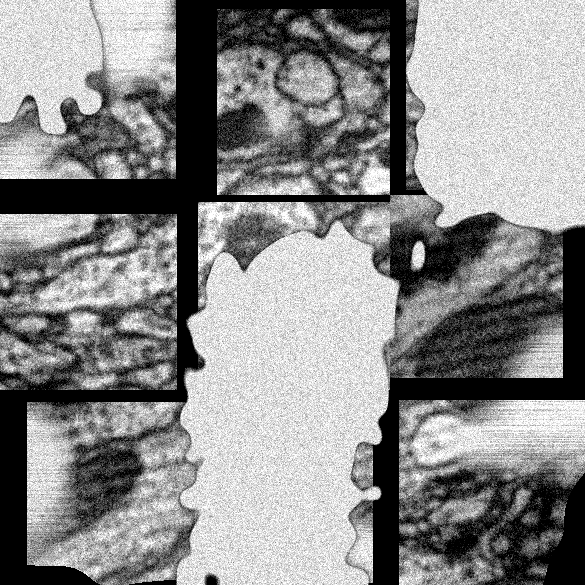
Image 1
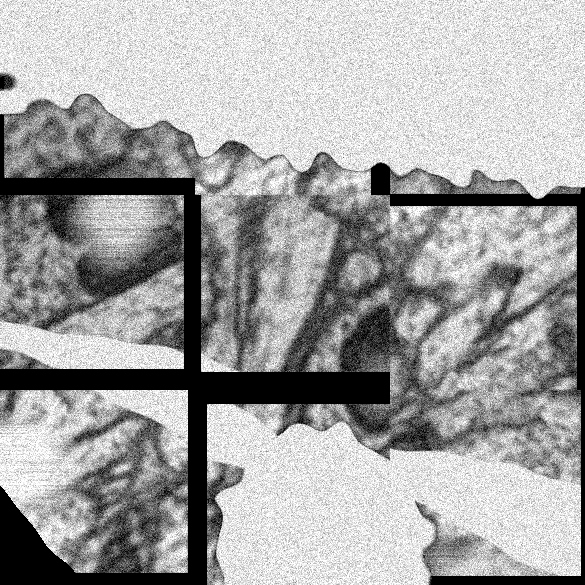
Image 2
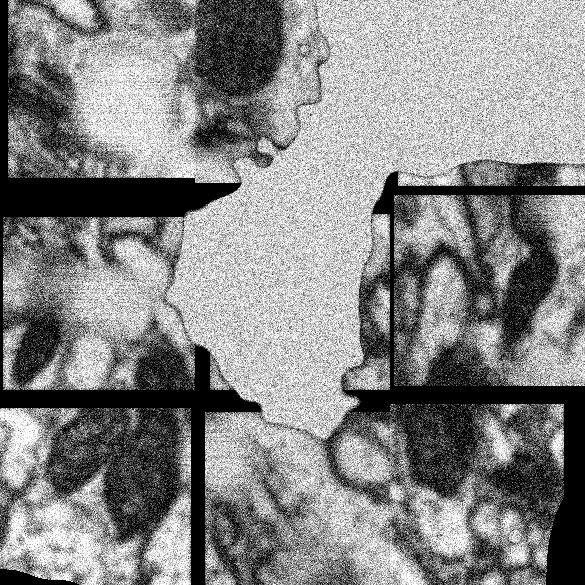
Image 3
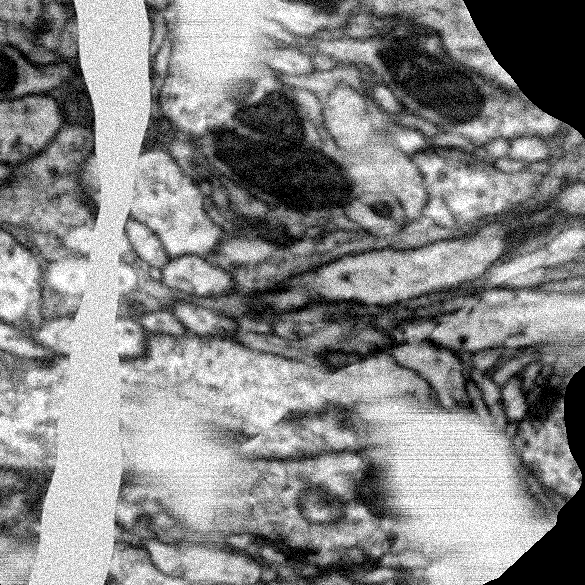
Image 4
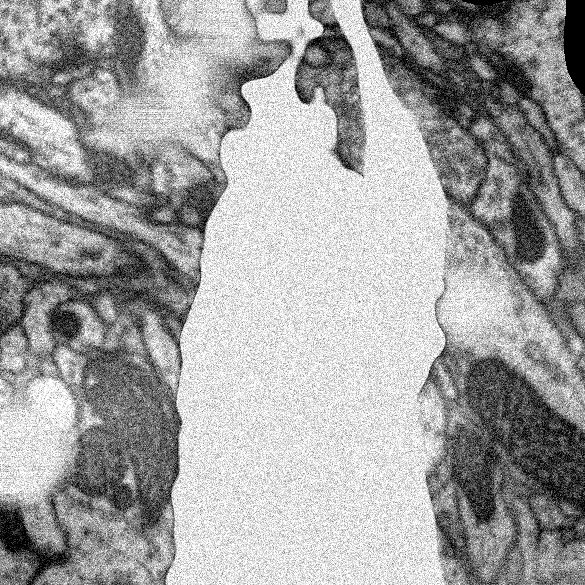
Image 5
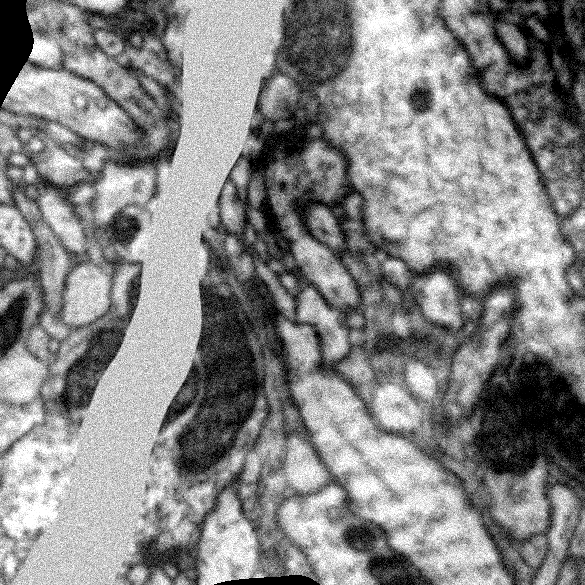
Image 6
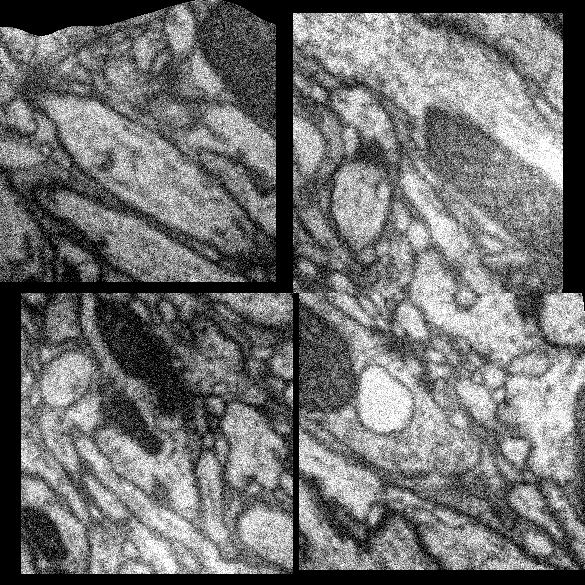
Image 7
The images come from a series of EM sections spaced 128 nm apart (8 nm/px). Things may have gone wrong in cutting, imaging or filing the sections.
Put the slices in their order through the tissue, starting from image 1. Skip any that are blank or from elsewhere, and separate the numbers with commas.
1, 7, 4, 5, 6, 3, 2

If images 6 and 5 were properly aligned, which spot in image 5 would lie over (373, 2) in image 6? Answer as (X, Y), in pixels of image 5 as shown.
(178, 53)

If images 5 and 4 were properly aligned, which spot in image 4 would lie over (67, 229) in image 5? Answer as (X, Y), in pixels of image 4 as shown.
(433, 283)

